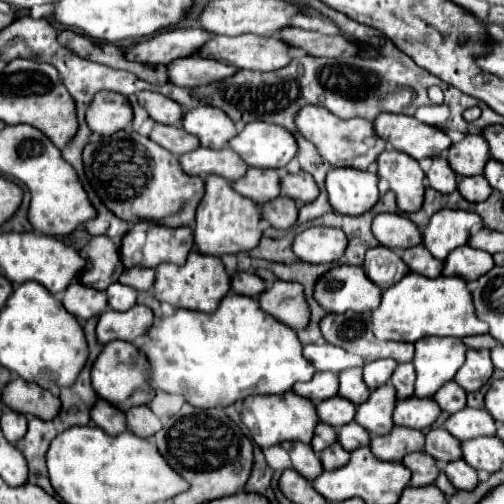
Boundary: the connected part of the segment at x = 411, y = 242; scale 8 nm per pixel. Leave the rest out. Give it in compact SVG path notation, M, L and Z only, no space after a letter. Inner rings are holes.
M381 213L373 219L371 231L379 245L389 249L409 249L421 243L421 233L413 221L399 213Z

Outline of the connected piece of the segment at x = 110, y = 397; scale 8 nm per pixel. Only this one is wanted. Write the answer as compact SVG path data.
M113 341L103 347L91 367L91 385L101 399L123 411L135 405L145 405L155 397L155 391L147 385L147 361L137 347L127 341Z

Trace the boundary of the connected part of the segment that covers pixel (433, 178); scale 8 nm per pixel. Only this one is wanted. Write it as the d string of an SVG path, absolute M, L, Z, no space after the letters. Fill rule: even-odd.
M443 155L433 157L433 163L431 163L431 167L429 167L429 171L425 175L427 175L429 187L433 187L435 191L439 191L439 193L451 193L451 191L455 191L457 175L447 165L447 159Z

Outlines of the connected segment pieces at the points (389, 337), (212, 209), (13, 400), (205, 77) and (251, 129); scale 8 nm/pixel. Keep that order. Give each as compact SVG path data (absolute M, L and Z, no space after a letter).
M407 273L399 283L391 285L381 293L381 303L377 309L371 311L371 331L379 341L407 341L415 343L421 337L437 335L437 337L467 337L467 335L479 335L487 333L487 323L479 321L475 311L471 309L471 293L467 289L465 281L459 281L459 277L435 277L427 279L423 275Z
M207 175L205 195L197 207L195 227L193 227L193 239L195 239L197 251L203 255L217 255L217 257L225 253L251 251L261 239L261 231L257 229L259 219L261 219L259 207L251 199L235 193L227 179L219 175Z
M13 379L3 387L1 403L5 403L9 409L17 413L23 413L23 415L31 413L45 421L55 417L55 413L59 413L59 399L55 395L23 379Z
M181 57L175 59L167 65L167 77L169 83L179 85L179 87L199 87L207 85L211 81L229 77L237 69L231 69L231 65L223 65L213 59L203 59L203 57Z
M253 121L247 123L231 141L229 147L249 167L281 169L295 157L295 139L283 127Z

